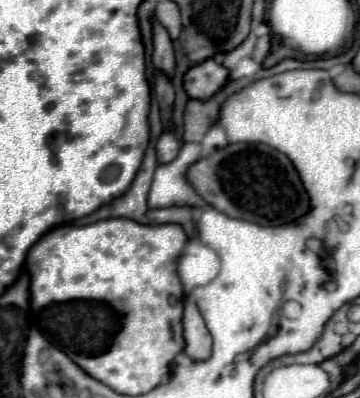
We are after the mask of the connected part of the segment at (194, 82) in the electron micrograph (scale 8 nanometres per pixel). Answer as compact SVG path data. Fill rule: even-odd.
M208 58L200 64L194 64L184 74L184 90L190 98L208 98L212 96L228 78L228 70L214 58Z

